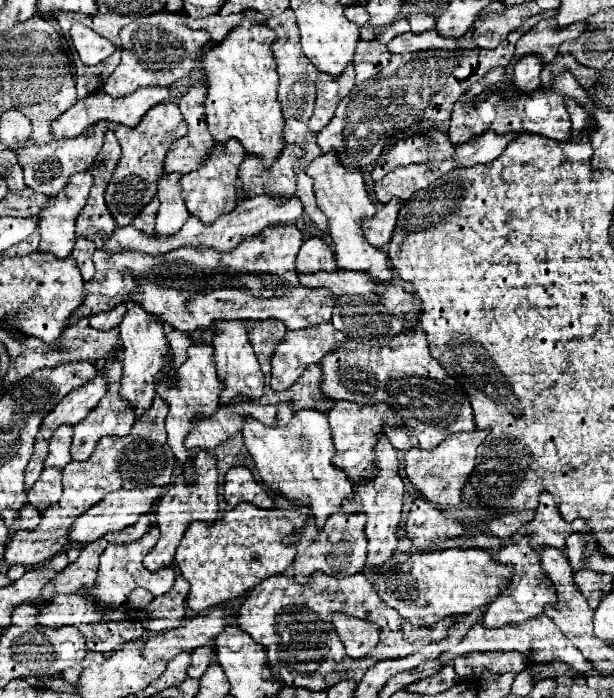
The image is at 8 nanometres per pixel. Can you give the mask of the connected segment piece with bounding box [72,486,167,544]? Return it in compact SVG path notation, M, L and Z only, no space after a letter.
M148 486L148 488L142 489L108 492L104 496L104 500L100 500L88 512L84 512L84 516L78 516L74 520L74 524L72 524L72 542L80 542L80 544L94 542L94 540L102 538L108 532L118 532L118 530L134 524L140 514L148 513L151 505L164 495L166 489L166 487Z

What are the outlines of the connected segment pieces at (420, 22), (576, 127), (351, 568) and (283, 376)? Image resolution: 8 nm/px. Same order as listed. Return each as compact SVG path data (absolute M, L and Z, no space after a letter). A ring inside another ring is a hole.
M412 14L412 16L408 16L408 22L410 22L412 32L420 34L420 32L432 30L434 24L436 24L436 18L430 16L430 14Z
M573 99L566 100L566 109L570 115L573 132L587 132L594 127L592 118L583 108L580 108Z
M334 512L332 516L328 516L324 528L316 528L314 524L314 516L310 514L310 518L306 520L306 524L302 526L302 530L298 530L300 534L294 534L294 542L298 546L294 564L290 568L290 572L296 576L296 580L308 582L308 574L320 570L326 572L330 576L352 576L356 572L362 570L364 562L366 562L366 534L364 534L364 524L366 524L366 514L364 512Z
M324 322L312 328L304 328L304 330L290 330L286 332L284 340L278 344L274 358L272 358L272 388L274 390L286 390L292 380L298 380L298 376L304 372L306 366L320 362L324 354L328 354L332 348L336 348L336 344L344 342L346 336L344 332L336 330L332 326L332 322Z

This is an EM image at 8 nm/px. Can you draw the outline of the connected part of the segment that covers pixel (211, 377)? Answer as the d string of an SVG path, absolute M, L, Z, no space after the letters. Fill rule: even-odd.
M206 342L204 344L192 344L188 348L186 362L180 368L176 368L176 370L174 370L172 350L168 350L168 358L166 358L164 370L160 372L160 376L156 380L156 392L170 406L170 412L166 416L168 444L172 446L176 460L182 462L184 472L188 472L192 468L188 468L190 454L184 448L184 438L186 438L186 434L190 430L190 420L196 414L210 416L216 410L218 398L220 398L220 392L222 392L222 384L220 384L220 378L216 376L216 368L214 368L214 348L212 348L212 344L206 344Z

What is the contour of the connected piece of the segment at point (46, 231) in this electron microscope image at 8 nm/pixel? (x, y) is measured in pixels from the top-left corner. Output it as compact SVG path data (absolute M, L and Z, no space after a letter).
M80 172L80 174L72 176L72 180L66 184L64 190L60 190L60 194L50 198L48 208L44 208L44 212L40 212L40 216L44 216L44 220L40 220L38 252L54 254L56 258L68 258L72 254L72 248L76 244L74 222L78 218L78 210L84 208L84 204L86 204L86 198L90 194L90 186L92 186L92 174L90 172Z

